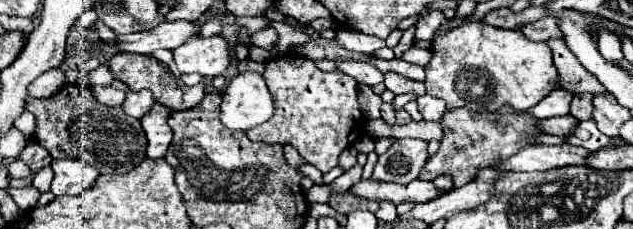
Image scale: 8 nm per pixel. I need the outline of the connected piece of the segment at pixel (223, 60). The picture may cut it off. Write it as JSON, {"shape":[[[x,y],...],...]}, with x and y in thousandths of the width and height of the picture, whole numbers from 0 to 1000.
{"shape":[[[351,153],[338,162],[306,162],[300,188],[291,188],[275,223],[275,275],[284,319],[316,319],[344,336],[363,275],[363,197]]]}

